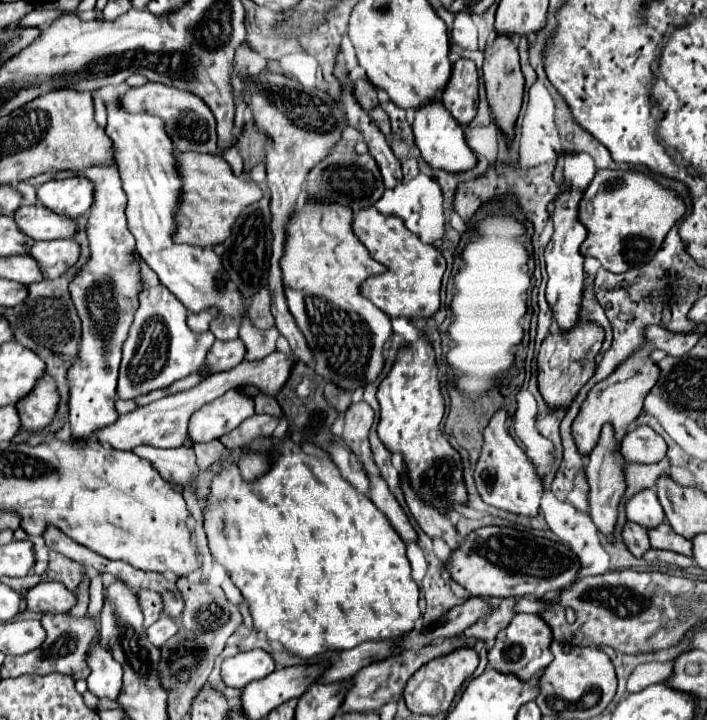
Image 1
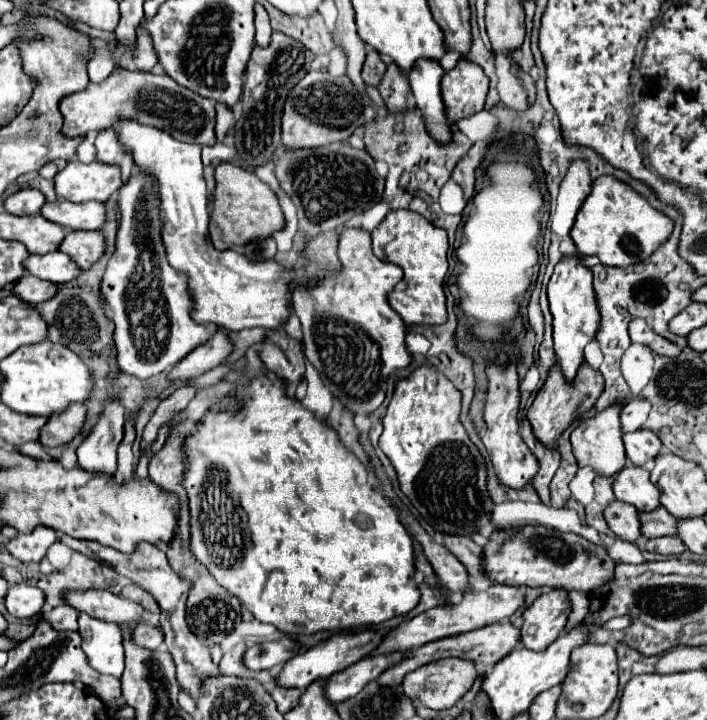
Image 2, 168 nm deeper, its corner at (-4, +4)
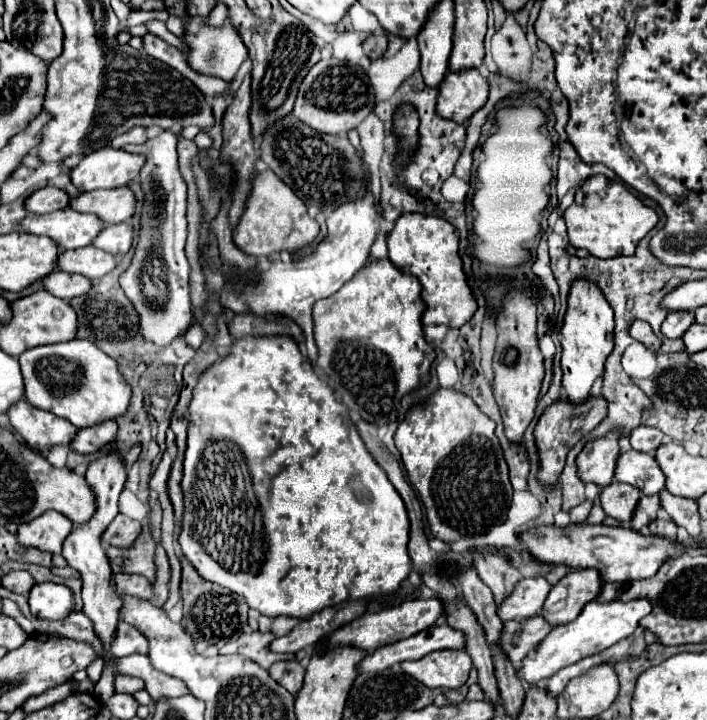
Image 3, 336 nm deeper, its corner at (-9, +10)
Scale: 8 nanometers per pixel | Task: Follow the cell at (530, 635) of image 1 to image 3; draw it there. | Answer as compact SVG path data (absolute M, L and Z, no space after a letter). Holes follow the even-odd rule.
M570 570L556 586L552 586L544 606L542 616L550 626L562 626L582 612L584 604L592 602L602 588L598 572L594 570Z

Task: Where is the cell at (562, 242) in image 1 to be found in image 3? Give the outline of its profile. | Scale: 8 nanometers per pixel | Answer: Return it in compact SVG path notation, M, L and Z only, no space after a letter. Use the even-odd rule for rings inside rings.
M576 278L570 284L568 308L564 324L560 330L562 344L562 386L570 402L580 402L590 394L594 380L604 372L606 356L614 348L614 312L608 300L602 296L602 290L594 280Z

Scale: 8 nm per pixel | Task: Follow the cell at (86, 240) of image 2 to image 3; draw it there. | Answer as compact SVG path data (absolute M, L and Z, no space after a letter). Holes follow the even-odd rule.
M128 222L122 224L114 224L114 226L106 226L96 238L94 238L94 246L108 252L108 254L126 254L132 246L132 226Z

